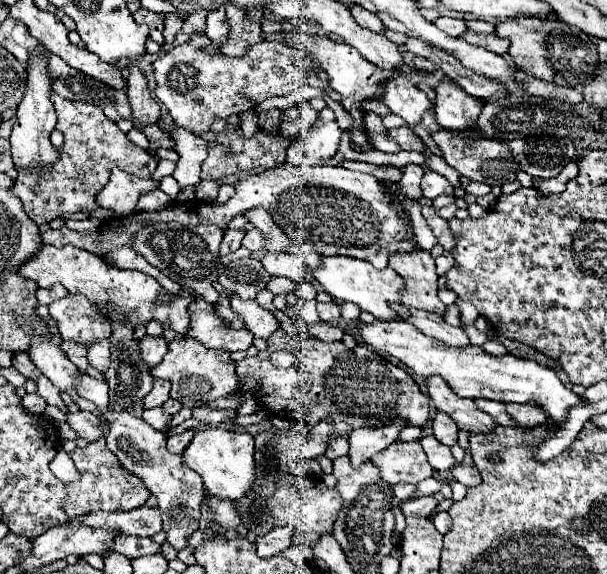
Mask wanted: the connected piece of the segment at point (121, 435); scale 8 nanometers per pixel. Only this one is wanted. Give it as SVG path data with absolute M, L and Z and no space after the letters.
M85 373L79 377L77 393L91 403L97 405L101 415L109 423L109 433L105 435L107 449L117 455L119 463L131 471L137 479L143 481L143 485L151 491L151 495L157 497L159 509L163 515L163 533L167 535L167 543L175 549L181 551L187 547L187 539L193 531L199 529L199 503L203 499L203 481L201 477L189 469L183 463L181 455L173 455L165 447L165 433L155 431L149 427L141 417L135 417L129 411L111 411L109 409L109 393L105 381L97 381Z

